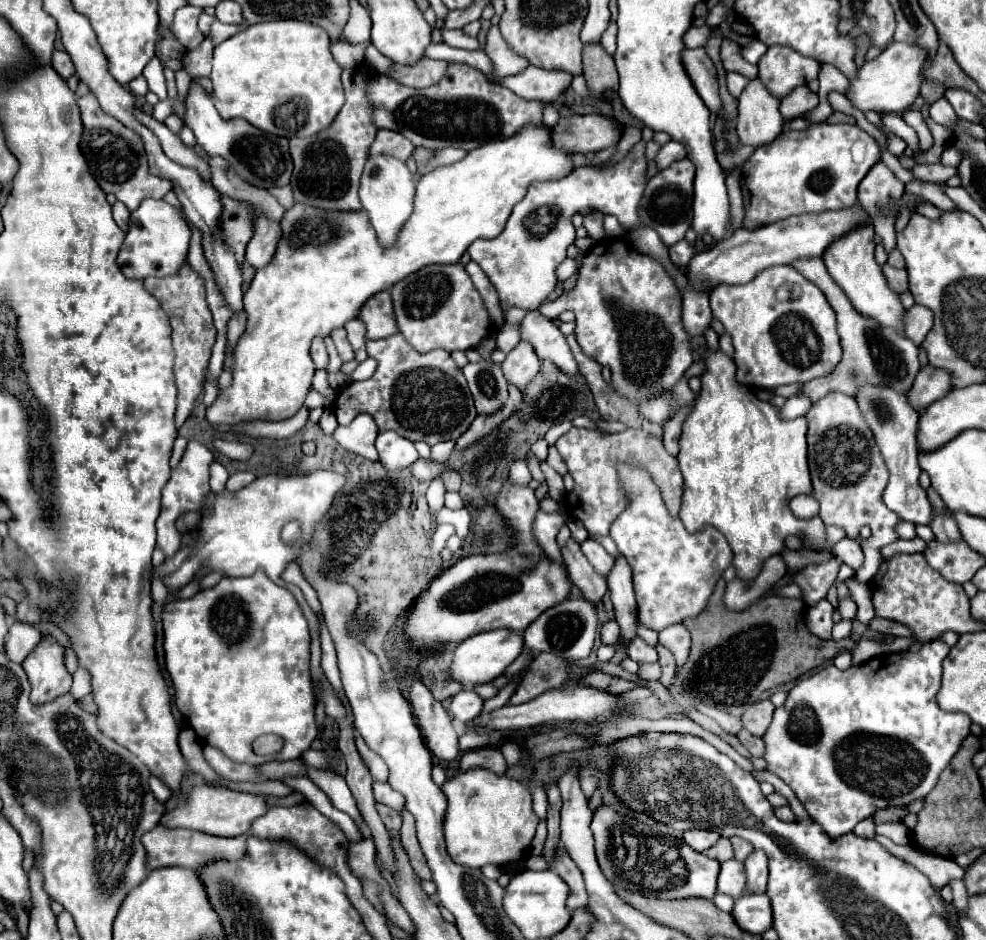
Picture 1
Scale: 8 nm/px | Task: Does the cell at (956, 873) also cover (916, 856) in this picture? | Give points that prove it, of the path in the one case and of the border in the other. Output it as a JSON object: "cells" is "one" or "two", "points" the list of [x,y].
{"cells":"one","points":[[936,861]]}

